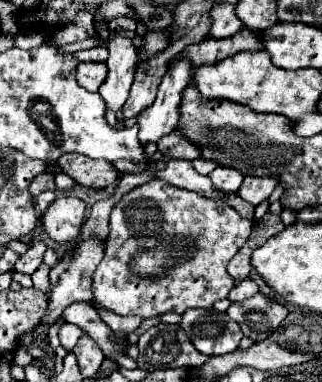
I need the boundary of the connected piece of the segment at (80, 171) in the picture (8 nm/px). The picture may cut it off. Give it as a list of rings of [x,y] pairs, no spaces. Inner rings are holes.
[[[64,155],[56,165],[60,165],[66,175],[84,187],[106,189],[108,185],[118,183],[116,167],[112,167],[110,161],[96,161],[84,155]]]

